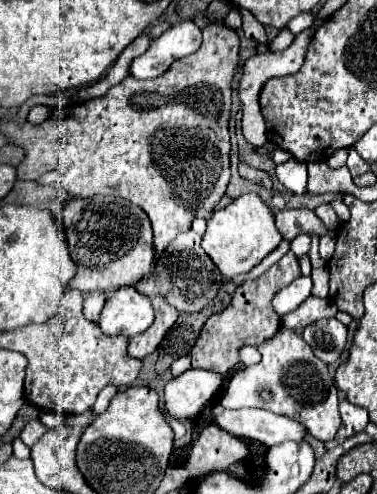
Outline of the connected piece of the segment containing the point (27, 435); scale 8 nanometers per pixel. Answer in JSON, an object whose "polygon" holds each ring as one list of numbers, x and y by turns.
{"polygon":[[24,407,24,409,20,409,20,415,24,415,24,417,30,417,30,421,26,423,26,427,22,429,22,435,20,435,20,439,24,441,24,445,28,445,28,447,32,447,46,431,48,431,48,427,46,425,42,425,40,423,40,419,38,419,38,411,36,409,30,409,30,407]]}

